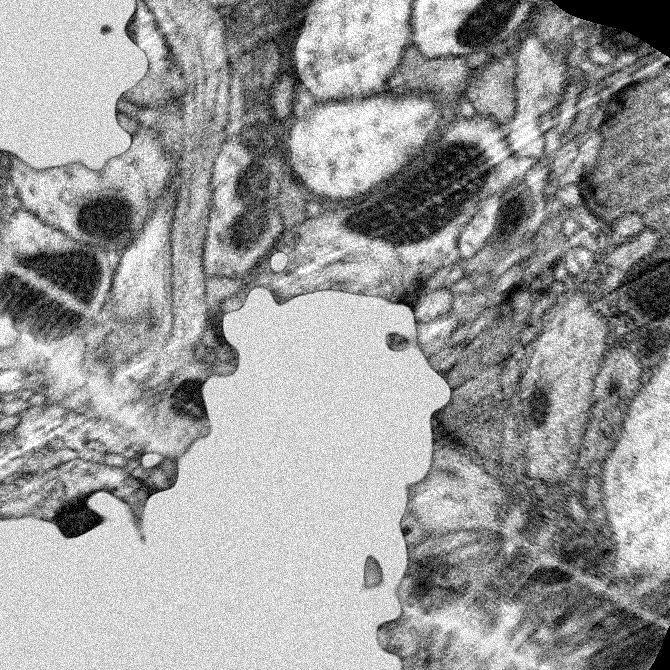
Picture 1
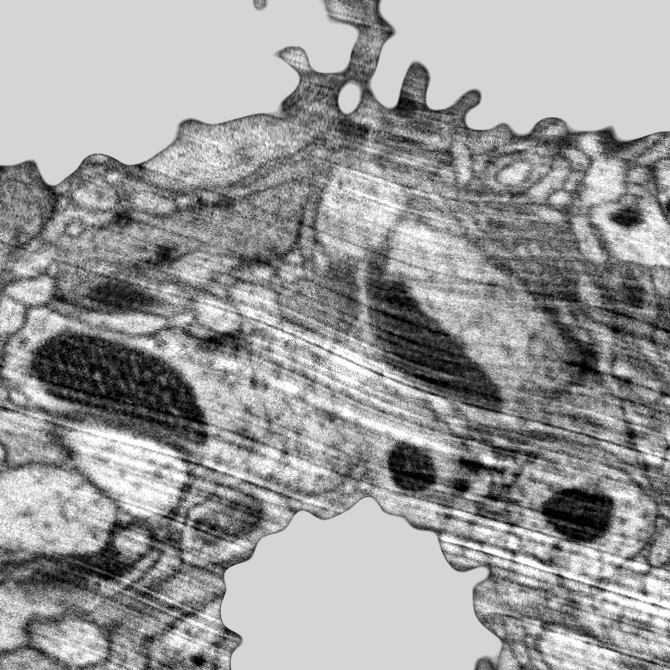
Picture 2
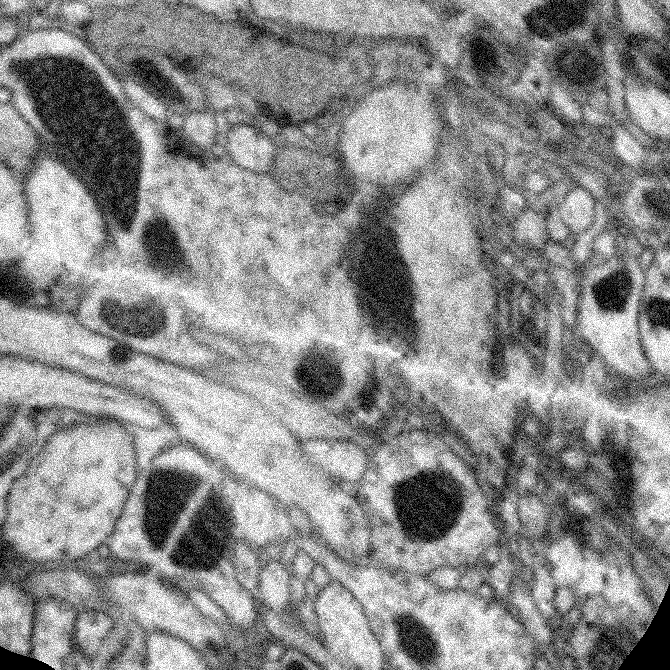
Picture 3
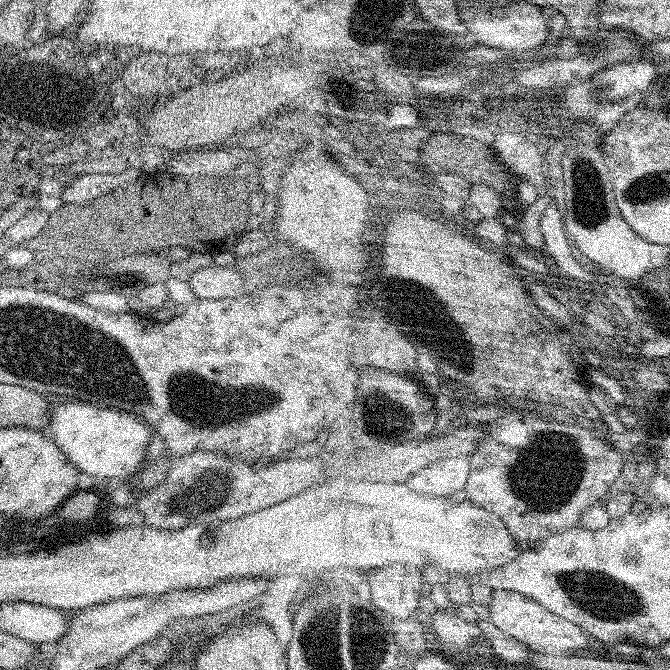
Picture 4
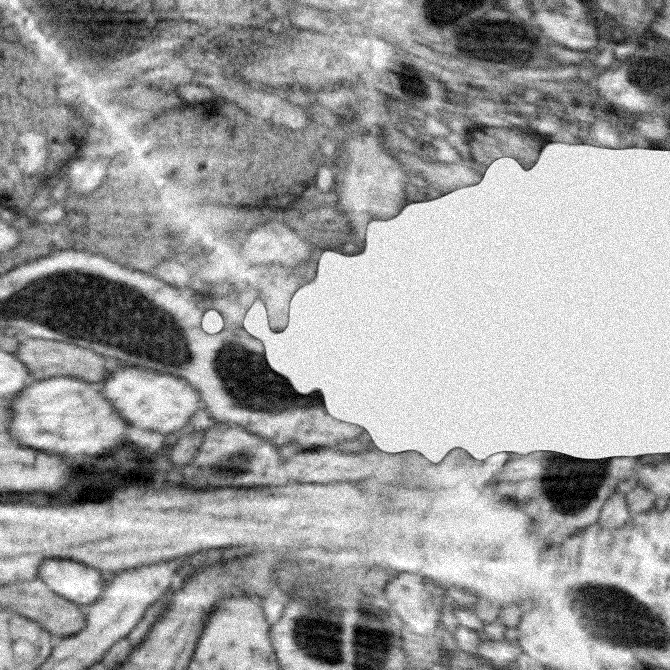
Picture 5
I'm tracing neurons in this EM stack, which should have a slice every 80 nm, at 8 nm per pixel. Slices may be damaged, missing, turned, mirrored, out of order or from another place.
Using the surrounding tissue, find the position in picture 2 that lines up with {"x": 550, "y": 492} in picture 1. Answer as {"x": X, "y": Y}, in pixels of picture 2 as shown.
{"x": 309, "y": 124}

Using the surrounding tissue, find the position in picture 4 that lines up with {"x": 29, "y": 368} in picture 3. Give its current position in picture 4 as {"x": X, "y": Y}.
{"x": 128, "y": 602}

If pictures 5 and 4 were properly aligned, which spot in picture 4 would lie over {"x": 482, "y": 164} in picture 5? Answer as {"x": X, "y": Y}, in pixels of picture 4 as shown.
{"x": 434, "y": 172}

